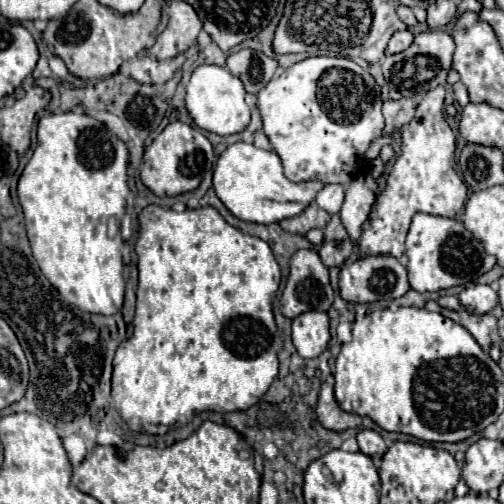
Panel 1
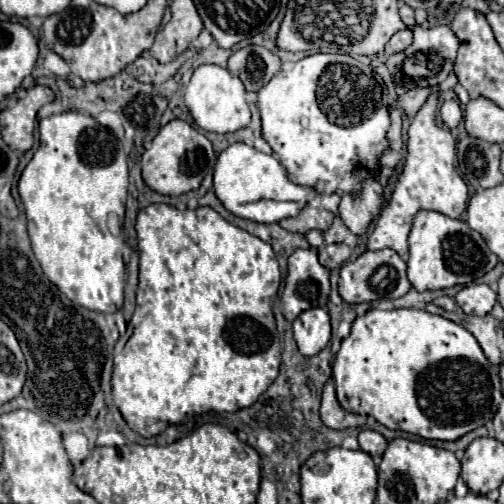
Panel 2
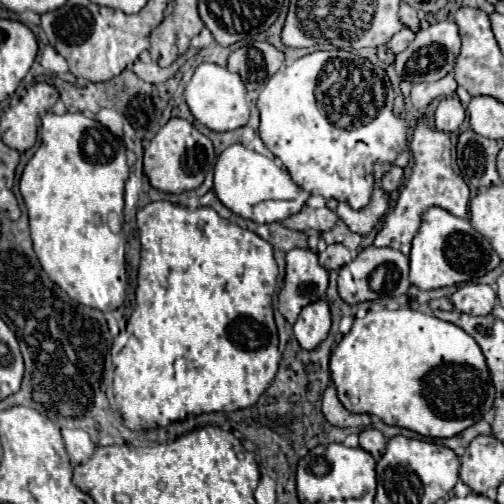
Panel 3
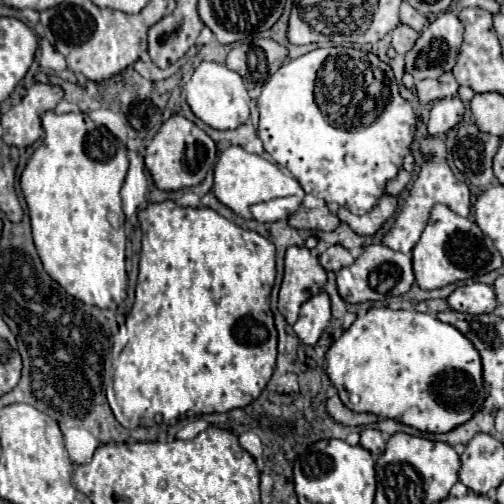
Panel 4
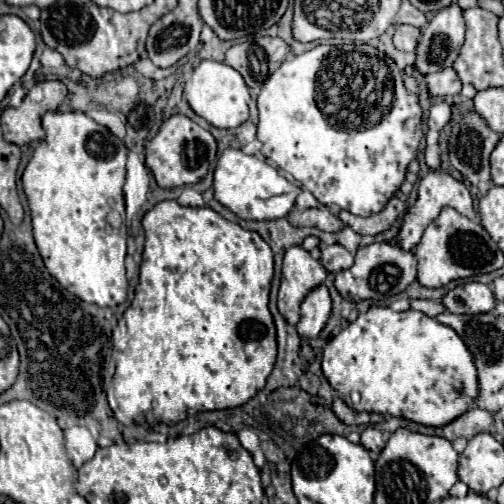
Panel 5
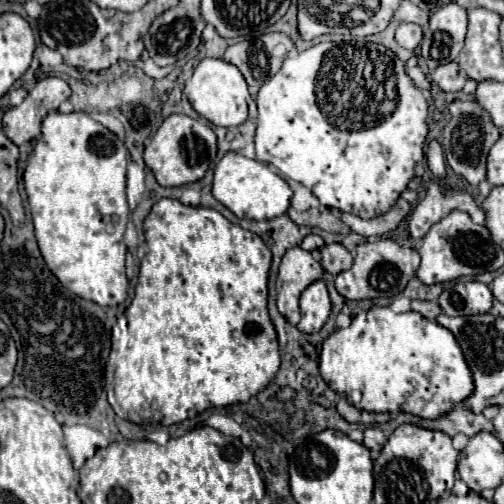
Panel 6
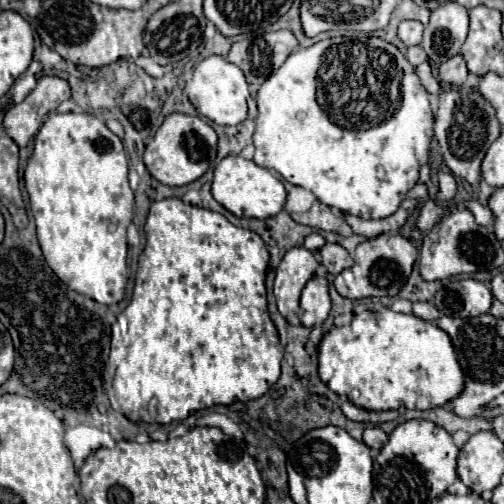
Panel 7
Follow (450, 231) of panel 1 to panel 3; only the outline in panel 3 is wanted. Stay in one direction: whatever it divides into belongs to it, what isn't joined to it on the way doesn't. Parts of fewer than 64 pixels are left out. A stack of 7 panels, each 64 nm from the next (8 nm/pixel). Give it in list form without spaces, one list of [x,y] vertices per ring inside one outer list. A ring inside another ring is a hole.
[[[428,208],[422,216],[420,228],[412,240],[410,250],[410,282],[420,290],[434,290],[482,278],[494,270],[500,258],[488,240],[470,226],[470,220],[452,216],[442,208]]]

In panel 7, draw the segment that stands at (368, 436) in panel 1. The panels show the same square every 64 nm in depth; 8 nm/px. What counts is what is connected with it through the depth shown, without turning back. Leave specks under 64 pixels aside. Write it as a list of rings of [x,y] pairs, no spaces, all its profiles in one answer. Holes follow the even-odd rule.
[[[368,426],[364,430],[364,444],[372,450],[380,450],[386,444],[386,440],[388,440],[388,434],[378,426]]]

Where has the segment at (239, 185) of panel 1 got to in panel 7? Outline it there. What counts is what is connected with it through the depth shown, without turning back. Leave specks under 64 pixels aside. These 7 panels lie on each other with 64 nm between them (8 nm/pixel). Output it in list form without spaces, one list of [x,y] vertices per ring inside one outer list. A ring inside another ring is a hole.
[[[228,154],[216,168],[214,168],[214,182],[212,182],[212,196],[220,202],[226,210],[230,210],[238,218],[258,218],[266,220],[276,216],[286,202],[286,188],[282,180],[268,168],[258,166],[252,160],[242,158],[240,154]]]

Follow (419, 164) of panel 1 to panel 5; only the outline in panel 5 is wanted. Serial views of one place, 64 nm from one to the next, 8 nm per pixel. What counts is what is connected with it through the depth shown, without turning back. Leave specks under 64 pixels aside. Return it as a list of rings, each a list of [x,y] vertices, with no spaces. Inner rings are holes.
[[[440,168],[440,170],[428,170],[428,172],[422,176],[422,180],[420,180],[418,186],[420,186],[420,188],[418,188],[418,198],[414,200],[414,204],[408,206],[408,210],[406,210],[406,214],[404,214],[404,218],[402,218],[400,232],[398,232],[396,238],[394,238],[394,244],[400,246],[402,250],[412,250],[412,248],[420,242],[426,226],[430,224],[430,220],[434,220],[434,218],[440,214],[440,210],[442,210],[444,206],[452,206],[452,208],[454,208],[456,212],[460,212],[462,216],[468,216],[470,220],[476,220],[476,212],[474,212],[474,208],[472,208],[470,190],[464,186],[464,182],[454,180],[446,170],[442,170],[442,168]]]

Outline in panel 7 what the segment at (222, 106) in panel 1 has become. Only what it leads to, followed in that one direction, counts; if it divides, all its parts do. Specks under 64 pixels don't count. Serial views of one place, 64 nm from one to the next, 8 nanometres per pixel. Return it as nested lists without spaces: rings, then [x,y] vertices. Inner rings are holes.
[[[208,56],[208,58],[204,58],[196,66],[194,76],[192,76],[190,84],[186,84],[184,92],[188,94],[188,98],[190,98],[192,106],[196,108],[196,112],[202,114],[202,116],[206,116],[214,124],[236,126],[248,114],[246,100],[248,100],[250,92],[248,92],[246,78],[244,78],[244,74],[242,74],[242,70],[238,66],[234,66],[232,62],[228,62],[222,56]]]

